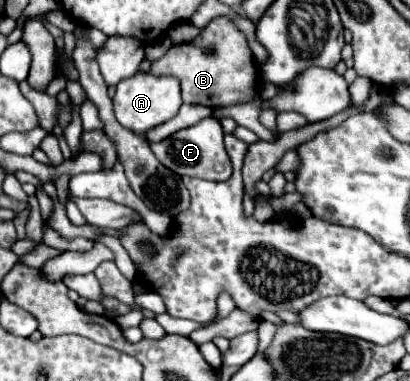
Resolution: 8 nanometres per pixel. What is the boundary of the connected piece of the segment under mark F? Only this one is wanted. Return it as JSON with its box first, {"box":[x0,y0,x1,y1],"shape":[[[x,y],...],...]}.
{"box":[151,117,231,181],"shape":[[[205,117],[193,127],[181,129],[159,143],[151,143],[151,151],[167,169],[179,175],[191,175],[209,181],[227,181],[231,177],[231,161],[223,147],[223,129],[215,117]]]}

